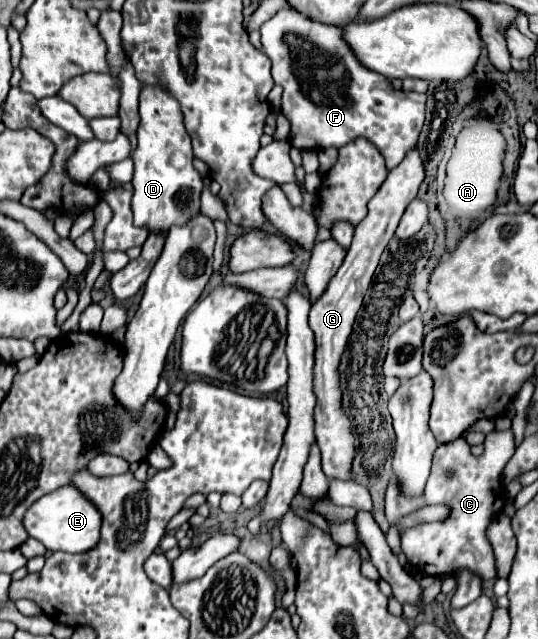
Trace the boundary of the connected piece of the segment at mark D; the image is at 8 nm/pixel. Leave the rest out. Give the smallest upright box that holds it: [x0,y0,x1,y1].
[133,89,203,235]

